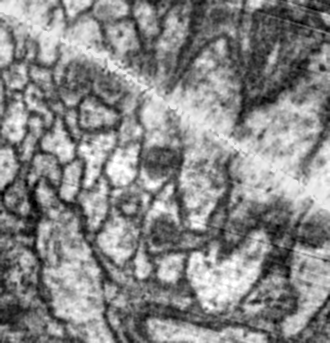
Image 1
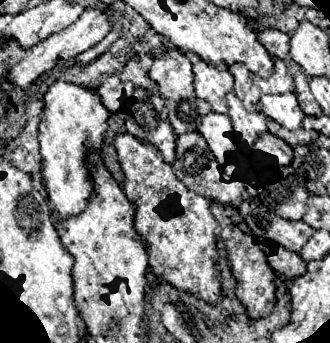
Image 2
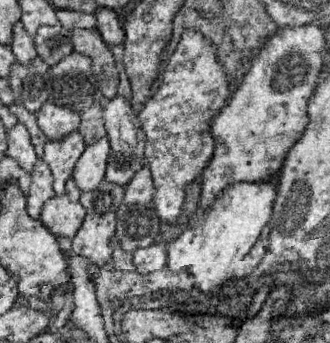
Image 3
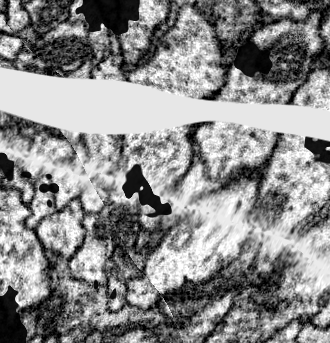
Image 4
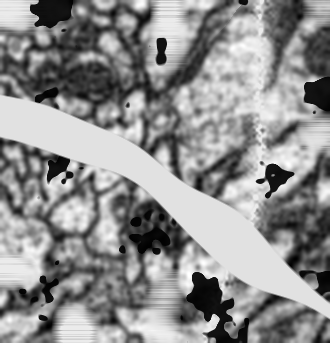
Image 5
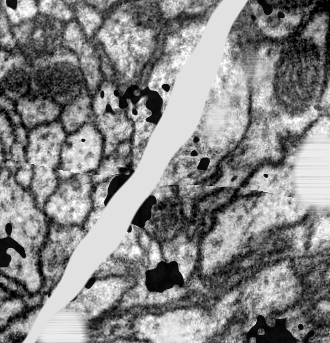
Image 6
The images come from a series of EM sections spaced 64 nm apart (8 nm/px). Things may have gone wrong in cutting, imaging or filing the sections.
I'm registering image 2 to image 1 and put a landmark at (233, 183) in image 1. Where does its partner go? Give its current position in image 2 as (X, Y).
(122, 190)

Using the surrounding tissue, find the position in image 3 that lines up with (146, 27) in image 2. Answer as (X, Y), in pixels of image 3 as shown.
(105, 293)

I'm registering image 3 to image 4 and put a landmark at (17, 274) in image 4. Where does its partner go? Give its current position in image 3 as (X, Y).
(23, 254)

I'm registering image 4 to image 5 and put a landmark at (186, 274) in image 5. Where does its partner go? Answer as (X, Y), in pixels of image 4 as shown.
(160, 267)

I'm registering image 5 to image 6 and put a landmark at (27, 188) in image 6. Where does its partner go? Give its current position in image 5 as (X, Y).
(15, 208)

